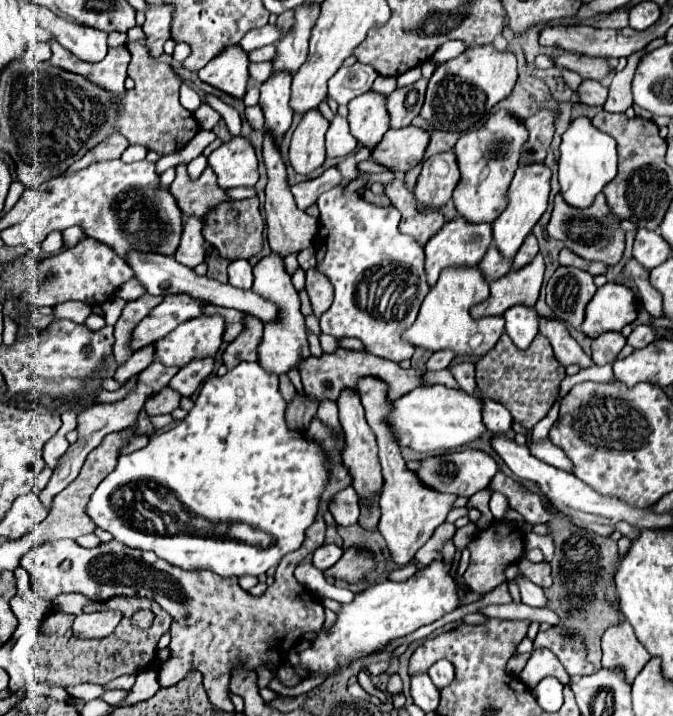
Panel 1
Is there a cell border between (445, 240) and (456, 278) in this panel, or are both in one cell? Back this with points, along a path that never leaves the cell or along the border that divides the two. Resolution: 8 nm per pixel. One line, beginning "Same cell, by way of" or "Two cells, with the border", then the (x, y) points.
Two cells, with the border (430, 286), (437, 284), (440, 274), (444, 272), (446, 268), (473, 268), (475, 265), (478, 265)

